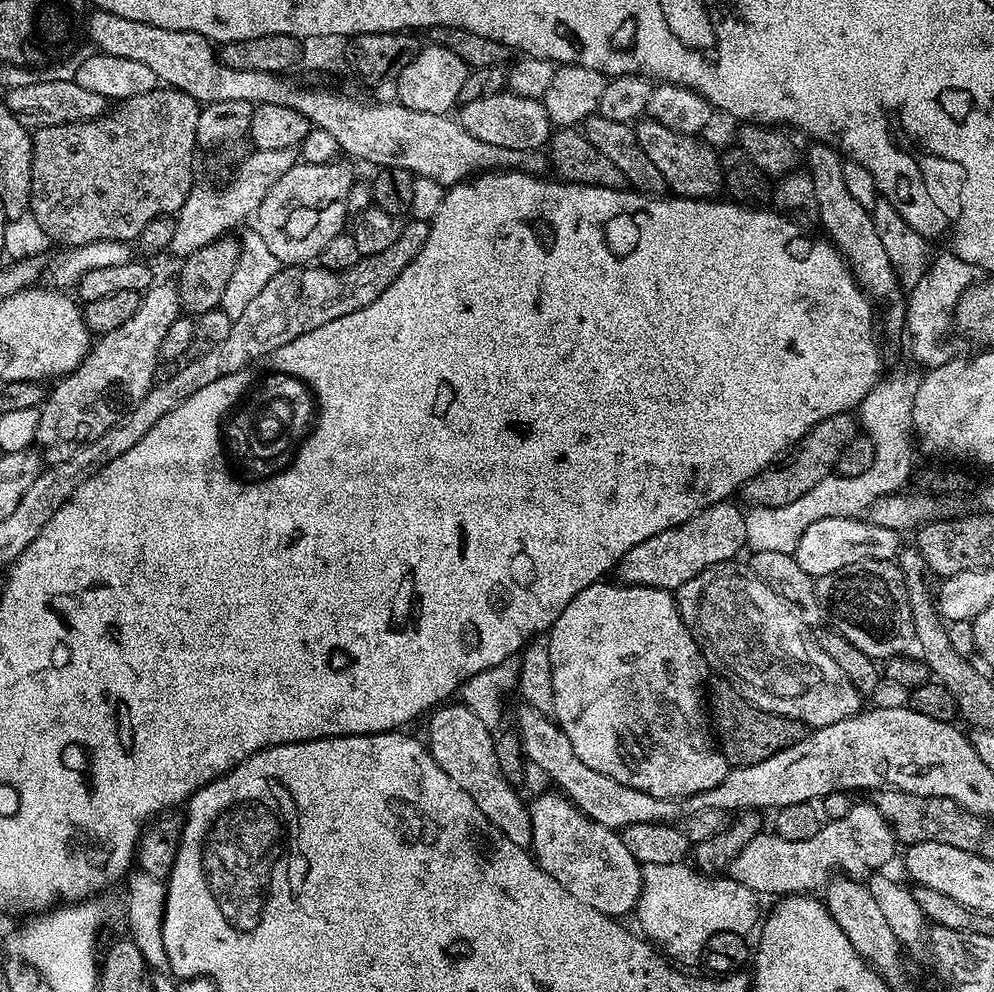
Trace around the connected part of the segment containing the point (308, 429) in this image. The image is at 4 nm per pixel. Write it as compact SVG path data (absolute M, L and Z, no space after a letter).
M271 359L267 361L266 374L268 376L261 378L260 385L243 397L242 403L231 416L229 412L220 412L220 420L216 420L220 464L224 464L224 473L229 482L240 484L240 488L256 488L260 484L268 484L268 480L276 480L276 476L284 476L284 472L292 472L292 468L296 468L296 460L300 460L300 452L308 448L308 440L320 432L320 420L324 420L324 404L320 400L320 392L316 392L316 384L312 384L308 376L276 368L276 363Z

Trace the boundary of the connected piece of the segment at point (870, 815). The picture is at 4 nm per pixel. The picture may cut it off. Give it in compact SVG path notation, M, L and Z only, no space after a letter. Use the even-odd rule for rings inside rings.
M856 802L846 818L821 823L818 834L802 842L790 842L790 838L782 838L772 830L761 831L759 836L742 846L740 853L729 862L726 872L731 879L742 882L742 886L750 886L750 890L761 897L812 894L823 889L837 874L863 881L879 873L896 848L898 841L892 825L876 809L875 803Z

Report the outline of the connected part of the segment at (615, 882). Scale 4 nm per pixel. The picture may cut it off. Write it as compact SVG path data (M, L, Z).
M559 791L541 792L533 800L536 801L528 804L530 830L532 831L530 852L540 868L546 870L546 874L550 874L554 882L558 882L570 894L574 894L578 902L586 902L586 906L594 906L594 910L613 918L624 918L627 912L629 915L640 900L642 866L634 858L634 854L626 850L620 832L594 822Z

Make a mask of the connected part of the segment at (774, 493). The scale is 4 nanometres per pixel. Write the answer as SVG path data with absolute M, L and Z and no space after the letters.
M839 412L818 422L801 438L798 447L787 459L762 469L757 476L747 480L742 489L742 496L749 500L749 505L758 508L777 508L795 502L797 498L802 498L802 494L814 490L814 486L818 486L822 478L833 475L838 454L846 450L848 443L857 434L857 417L847 412Z

